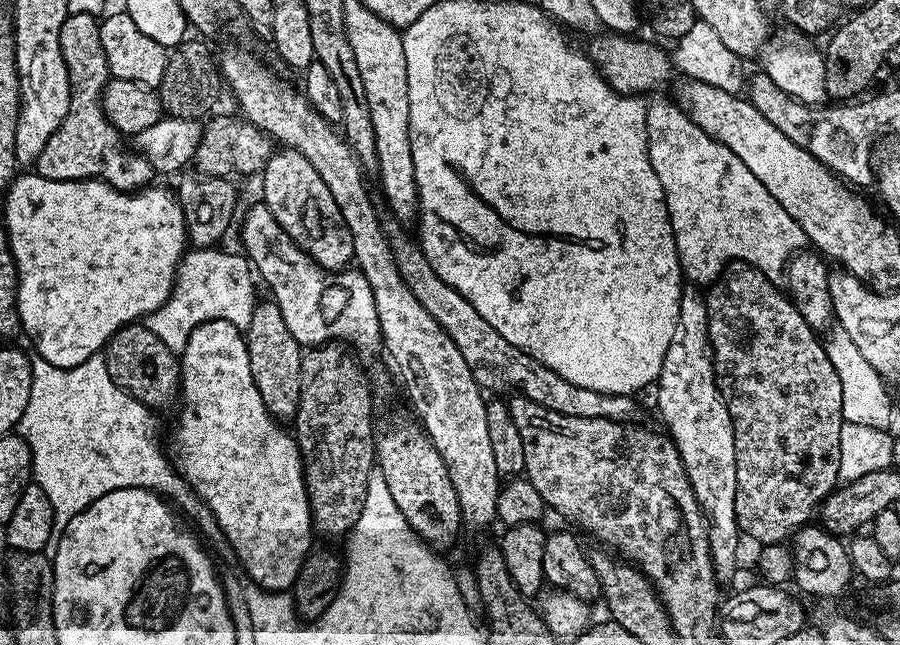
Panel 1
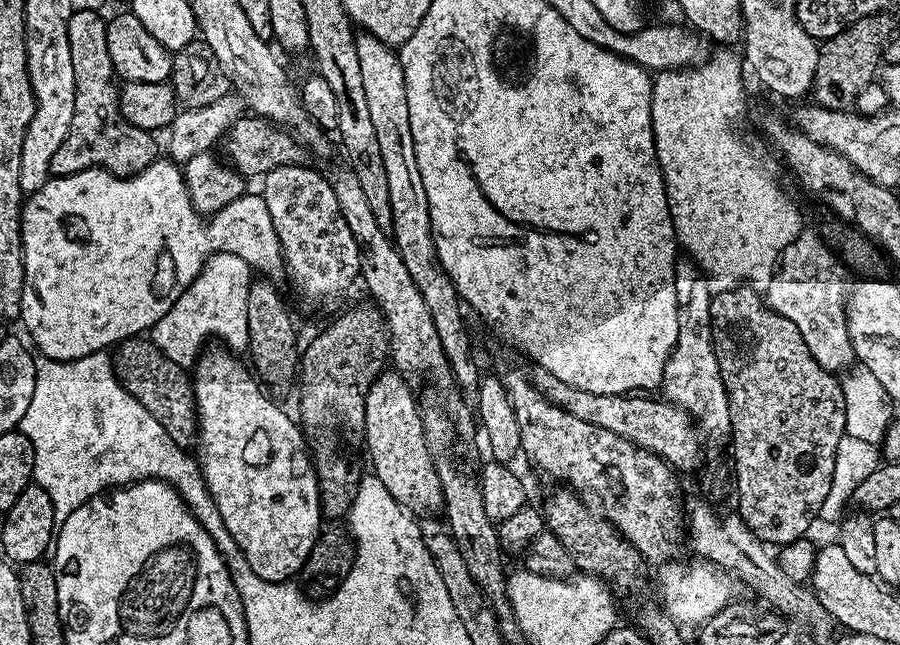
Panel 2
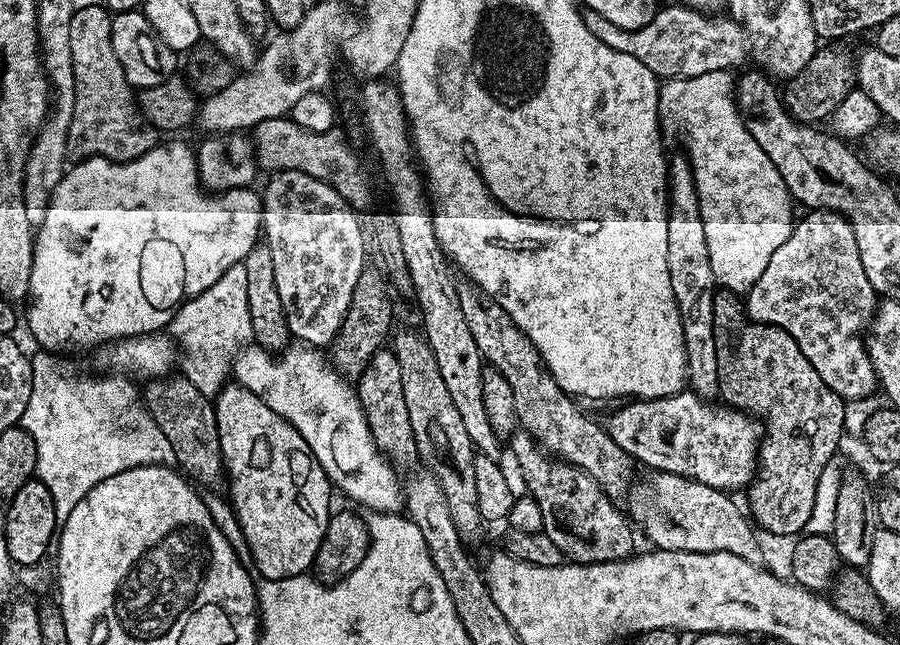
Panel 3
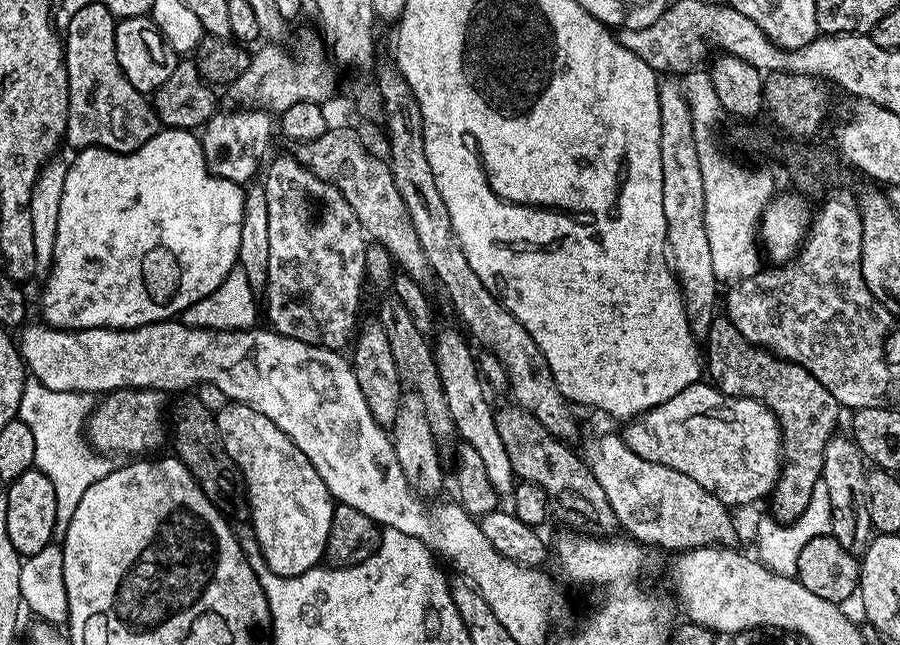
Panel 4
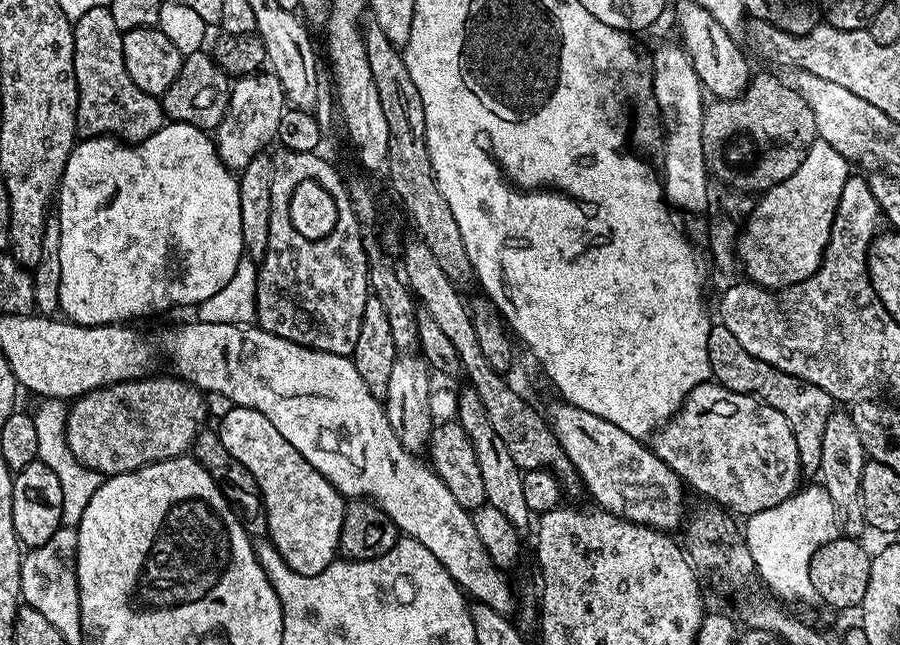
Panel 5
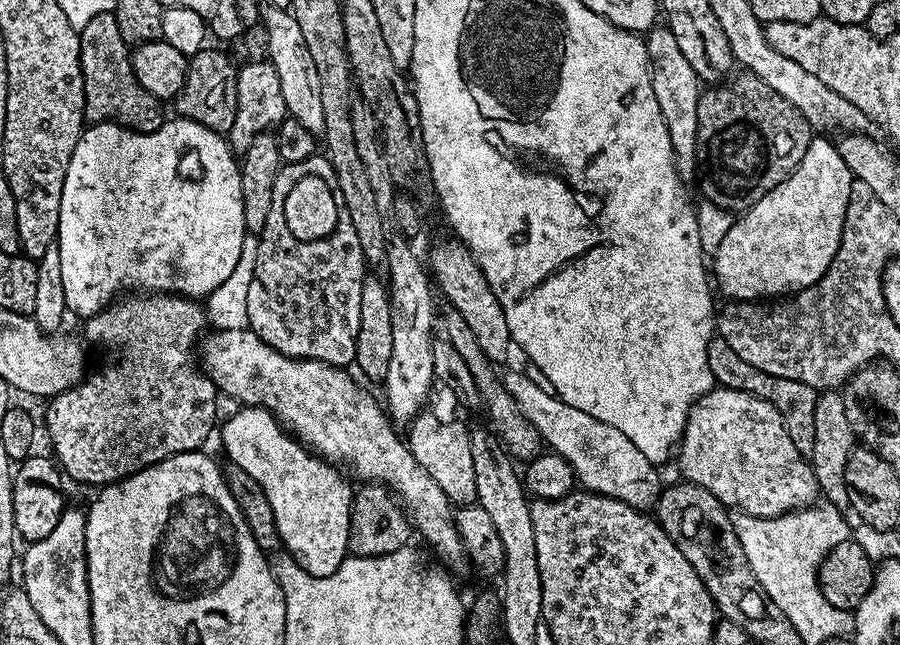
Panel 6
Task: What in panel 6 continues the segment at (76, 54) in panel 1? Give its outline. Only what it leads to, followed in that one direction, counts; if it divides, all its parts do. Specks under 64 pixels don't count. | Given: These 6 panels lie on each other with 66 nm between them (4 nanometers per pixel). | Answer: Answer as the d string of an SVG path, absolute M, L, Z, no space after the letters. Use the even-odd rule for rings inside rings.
M115 11L86 22L80 33L80 65L84 79L84 119L93 124L123 124L134 132L153 132L165 124L162 102L138 82L132 69L130 45L118 30Z

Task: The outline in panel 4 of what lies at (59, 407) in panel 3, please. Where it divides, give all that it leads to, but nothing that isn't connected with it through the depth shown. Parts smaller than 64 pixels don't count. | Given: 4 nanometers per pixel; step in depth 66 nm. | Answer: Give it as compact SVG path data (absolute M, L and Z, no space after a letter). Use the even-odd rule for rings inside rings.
M35 382L24 385L18 419L30 426L34 433L34 467L54 485L54 498L58 498L56 527L67 528L82 494L94 486L114 467L107 455L96 451L88 442L86 425L94 407L94 400L87 392L55 392Z

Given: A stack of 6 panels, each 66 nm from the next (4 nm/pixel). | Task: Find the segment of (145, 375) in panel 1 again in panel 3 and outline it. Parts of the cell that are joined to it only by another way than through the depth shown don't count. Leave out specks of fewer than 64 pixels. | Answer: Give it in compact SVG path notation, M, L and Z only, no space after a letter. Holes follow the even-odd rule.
M182 374L149 380L143 387L142 399L154 422L158 422L158 430L162 430L162 434L166 434L166 439L170 441L170 447L176 455L176 464L201 489L223 493L226 488L226 473L218 438L215 403Z

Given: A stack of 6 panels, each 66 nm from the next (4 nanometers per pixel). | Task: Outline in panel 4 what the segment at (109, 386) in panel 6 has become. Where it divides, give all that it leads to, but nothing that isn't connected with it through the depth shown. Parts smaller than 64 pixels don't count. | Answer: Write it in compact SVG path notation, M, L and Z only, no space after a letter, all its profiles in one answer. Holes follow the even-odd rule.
M119 388L101 400L104 401L93 407L86 425L88 442L97 452L112 458L140 458L163 446L164 432L166 436L165 393L157 392L155 388Z

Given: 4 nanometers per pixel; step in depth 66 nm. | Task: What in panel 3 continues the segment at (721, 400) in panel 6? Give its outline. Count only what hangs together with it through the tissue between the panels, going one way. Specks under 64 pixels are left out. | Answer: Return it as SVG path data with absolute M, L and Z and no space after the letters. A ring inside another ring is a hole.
M681 390L672 396L663 396L657 400L632 398L621 404L624 405L609 414L606 431L614 443L639 465L642 463L650 468L649 470L682 475L705 483L706 486L723 490L744 490L752 483L758 467L762 428L748 413L731 406L715 408L711 399L697 396L691 390Z

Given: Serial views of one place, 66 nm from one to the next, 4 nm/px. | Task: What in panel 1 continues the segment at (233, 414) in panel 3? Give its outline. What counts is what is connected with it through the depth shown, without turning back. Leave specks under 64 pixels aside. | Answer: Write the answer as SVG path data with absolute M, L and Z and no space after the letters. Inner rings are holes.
M211 320L202 326L198 326L190 334L183 352L178 356L180 362L180 395L178 397L178 409L180 417L176 420L176 437L172 440L170 456L174 461L174 467L180 475L186 478L186 482L195 490L200 500L214 514L218 526L224 532L224 539L228 542L231 555L240 559L244 572L249 576L251 583L257 588L265 588L268 592L288 592L292 583L298 578L298 570L302 570L302 562L313 551L314 529L312 515L308 502L308 491L304 485L304 462L300 459L300 447L296 445L295 435L283 432L281 425L268 413L262 402L262 394L258 394L258 386L254 386L254 374L250 374L250 354L248 353L248 341L242 335L241 329L234 327L225 320Z

